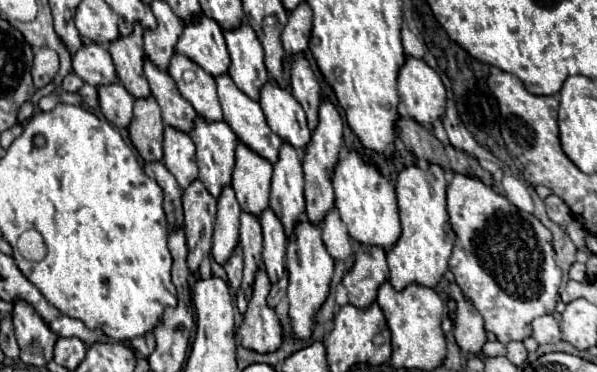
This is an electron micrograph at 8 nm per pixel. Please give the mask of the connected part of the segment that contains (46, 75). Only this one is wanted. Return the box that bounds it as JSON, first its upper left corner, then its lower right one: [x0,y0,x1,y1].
[31,48,59,88]

